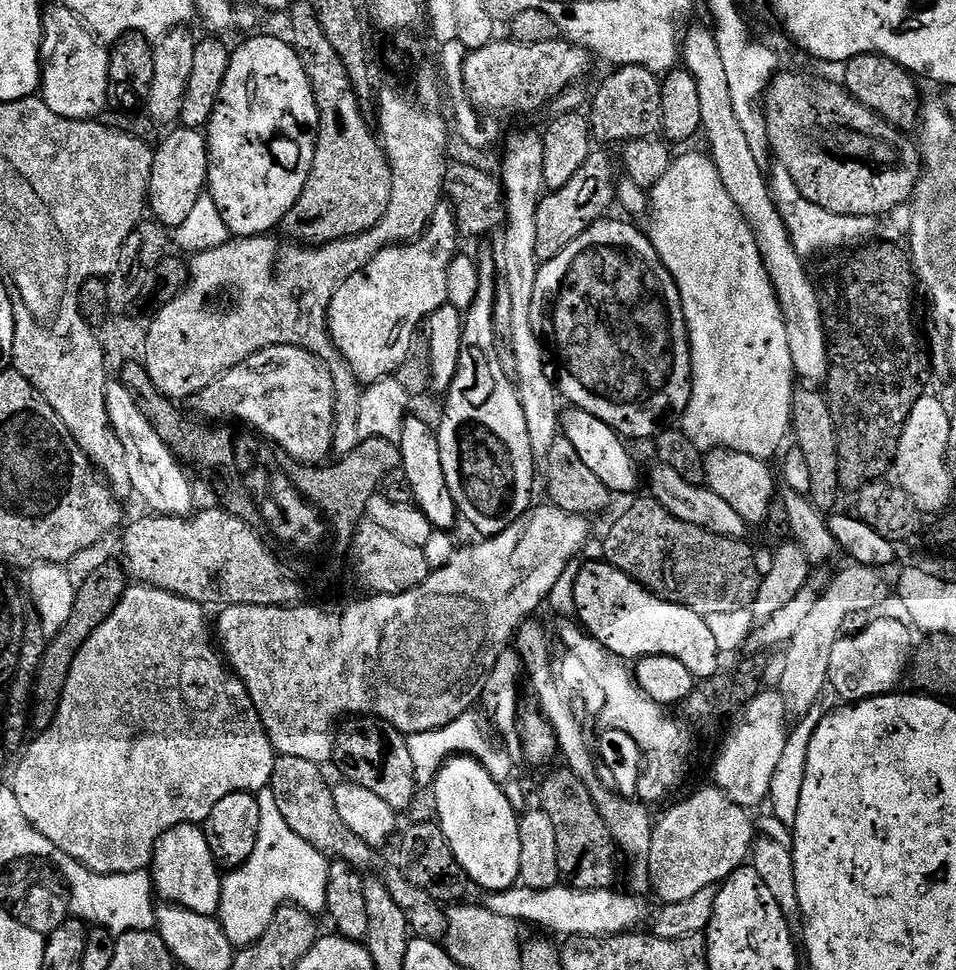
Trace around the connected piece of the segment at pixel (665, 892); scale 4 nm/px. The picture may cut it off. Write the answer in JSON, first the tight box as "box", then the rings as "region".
{"box":[650,786,753,905],"region":[[[715,786],[704,788],[676,804],[664,817],[655,821],[650,842],[650,878],[652,892],[660,895],[665,905],[684,903],[706,887],[717,887],[749,859],[753,843],[752,820],[749,809],[735,804],[726,793]]]}

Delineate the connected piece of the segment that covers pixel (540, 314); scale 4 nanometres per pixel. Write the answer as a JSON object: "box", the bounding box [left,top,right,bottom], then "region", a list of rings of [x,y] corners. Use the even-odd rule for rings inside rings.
{"box":[530,219,692,441],"region":[[[608,219],[597,220],[562,254],[541,263],[538,282],[534,282],[530,322],[545,345],[558,340],[558,344],[582,348],[570,350],[570,356],[566,352],[566,362],[554,365],[566,370],[558,377],[558,392],[571,407],[594,414],[629,441],[651,441],[671,425],[671,420],[679,421],[690,402],[692,368],[687,322],[676,285],[666,275],[649,237],[632,224]]]}

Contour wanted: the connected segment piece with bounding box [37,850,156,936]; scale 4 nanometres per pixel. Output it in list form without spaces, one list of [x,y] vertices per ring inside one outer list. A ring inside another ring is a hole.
[[[64,850],[42,852],[39,863],[50,864],[65,878],[69,888],[68,900],[73,917],[89,925],[104,928],[112,935],[130,932],[149,932],[156,926],[156,900],[151,873],[146,870],[124,875],[102,875],[82,866]]]

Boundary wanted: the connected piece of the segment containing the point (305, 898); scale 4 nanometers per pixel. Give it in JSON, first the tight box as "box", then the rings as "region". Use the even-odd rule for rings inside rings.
{"box":[218,790,329,949],"region":[[[265,790],[256,796],[260,807],[260,825],[258,826],[258,842],[254,854],[240,868],[231,869],[220,881],[220,910],[218,919],[224,928],[226,938],[237,949],[247,948],[249,944],[258,942],[276,916],[276,911],[285,906],[304,908],[313,914],[320,914],[327,909],[326,886],[328,885],[329,857],[324,856],[309,842],[304,842],[286,826],[286,818],[282,818],[282,810],[278,810],[278,802],[271,790]]]}

